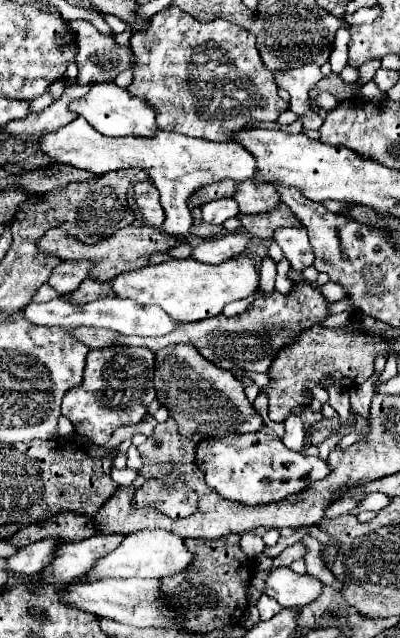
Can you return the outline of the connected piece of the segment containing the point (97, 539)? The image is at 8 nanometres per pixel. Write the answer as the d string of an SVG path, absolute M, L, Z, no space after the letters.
M97 534L79 542L67 542L57 550L57 558L41 570L37 578L53 584L71 584L81 578L97 558L113 552L123 538L123 534Z

